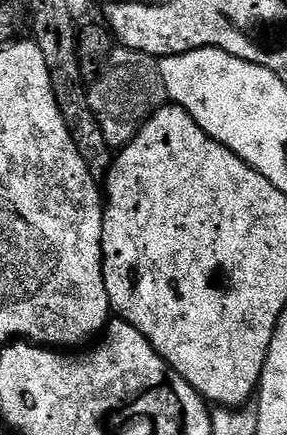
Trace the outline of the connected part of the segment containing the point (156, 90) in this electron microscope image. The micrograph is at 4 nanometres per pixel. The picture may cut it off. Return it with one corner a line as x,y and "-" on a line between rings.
116,47
101,74
88,87
89,106
112,150
125,147
154,112
168,103
159,60
132,48

